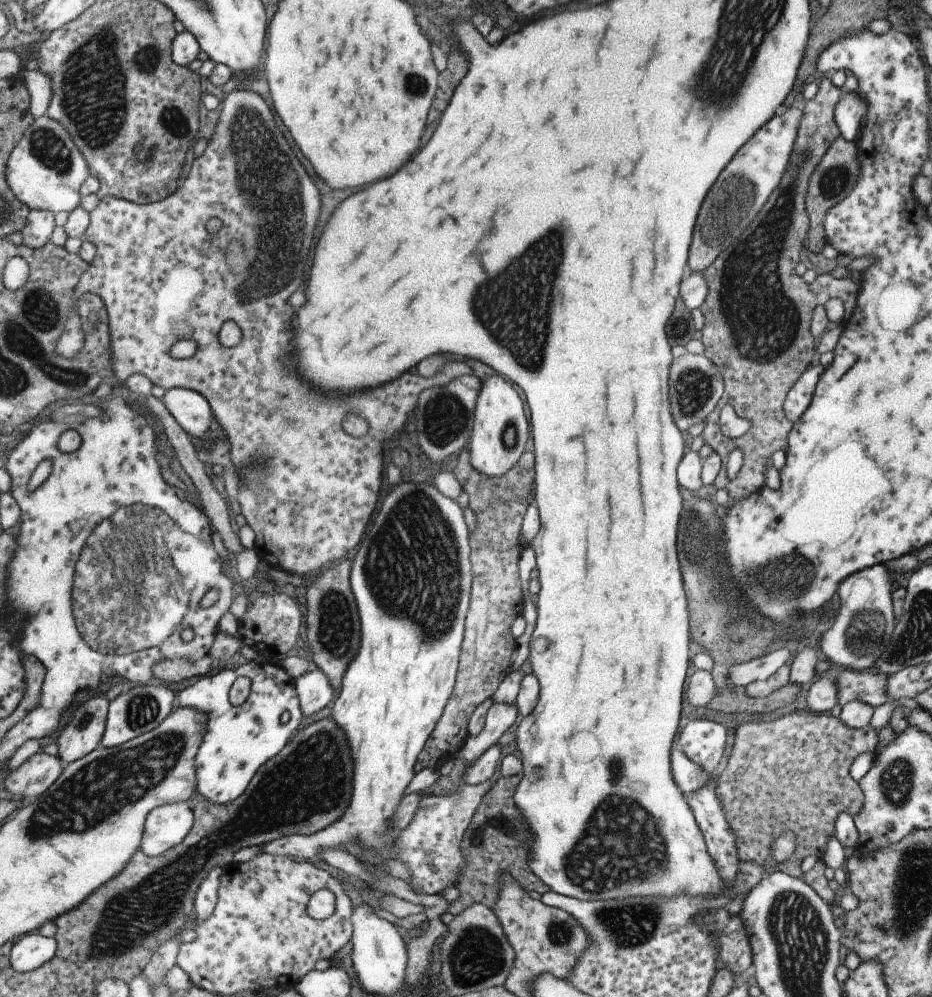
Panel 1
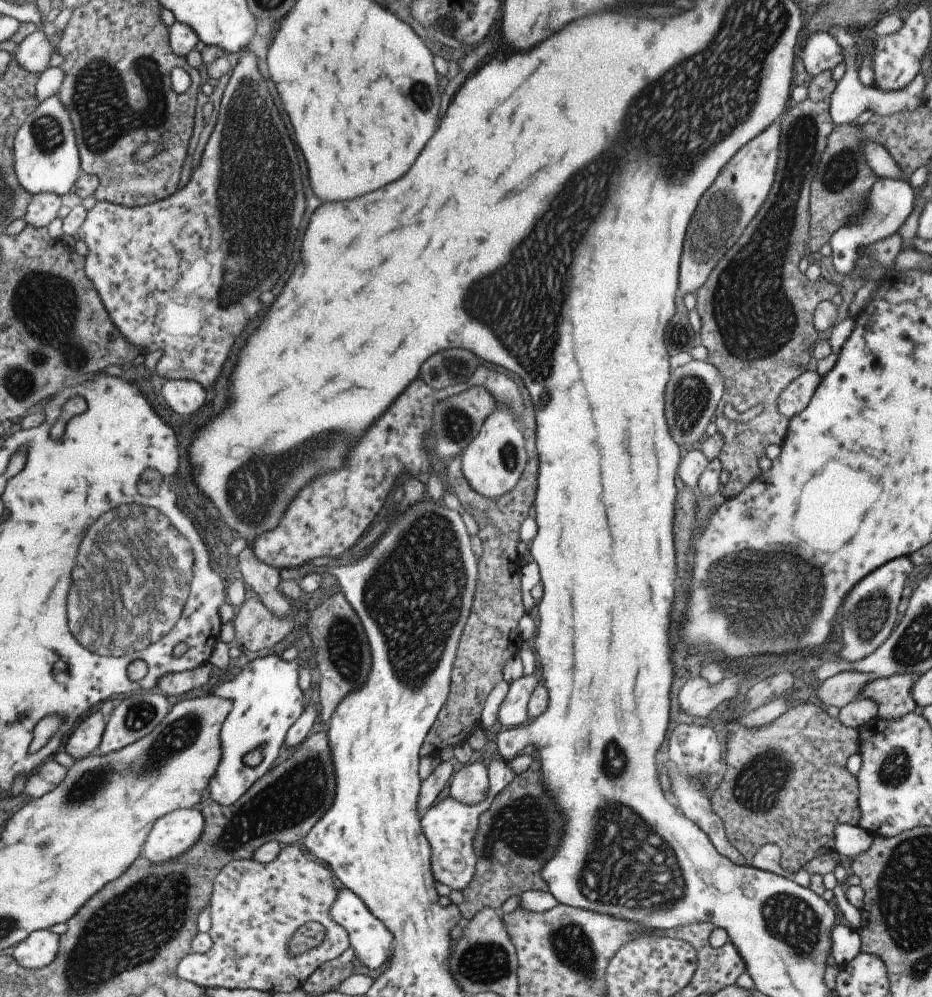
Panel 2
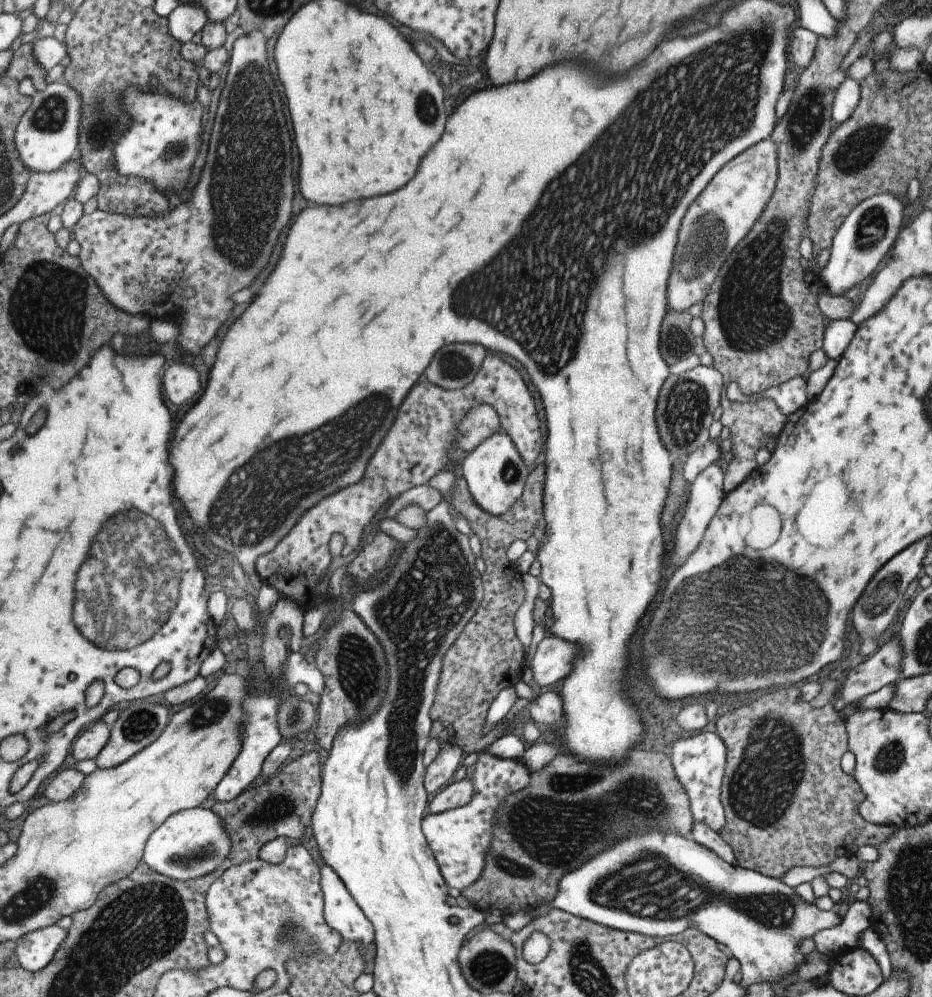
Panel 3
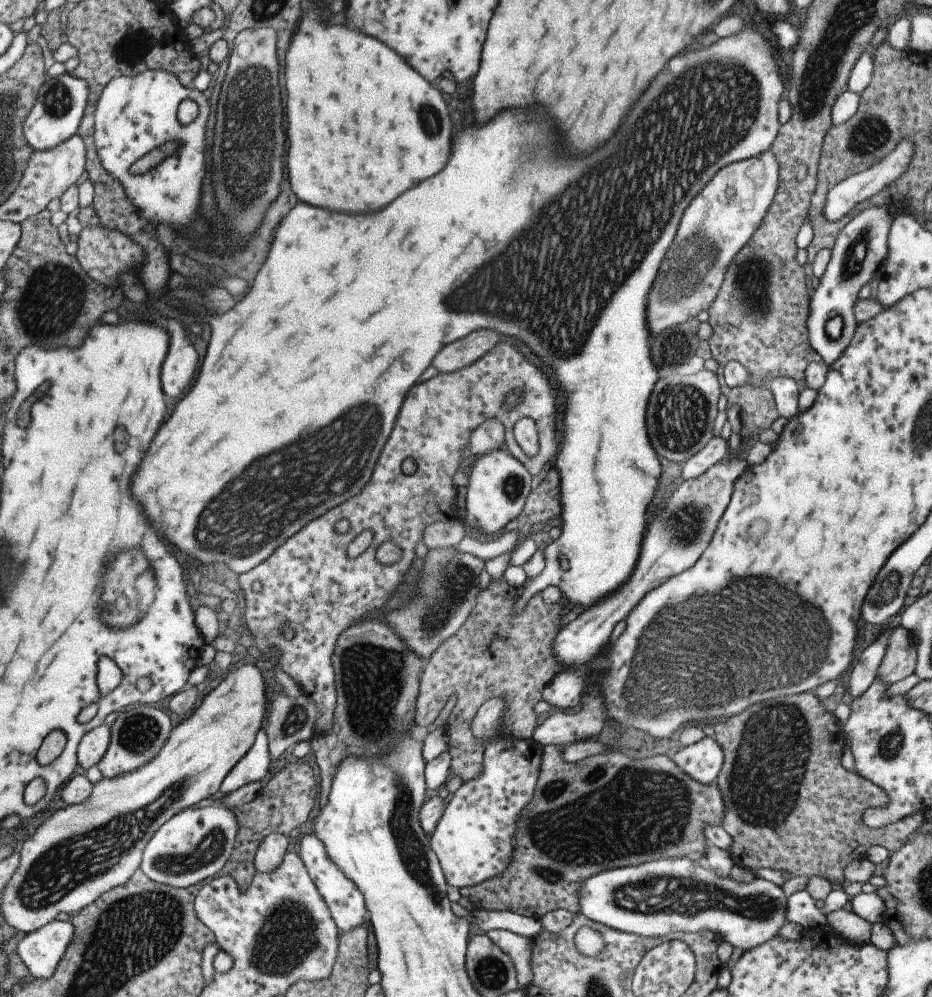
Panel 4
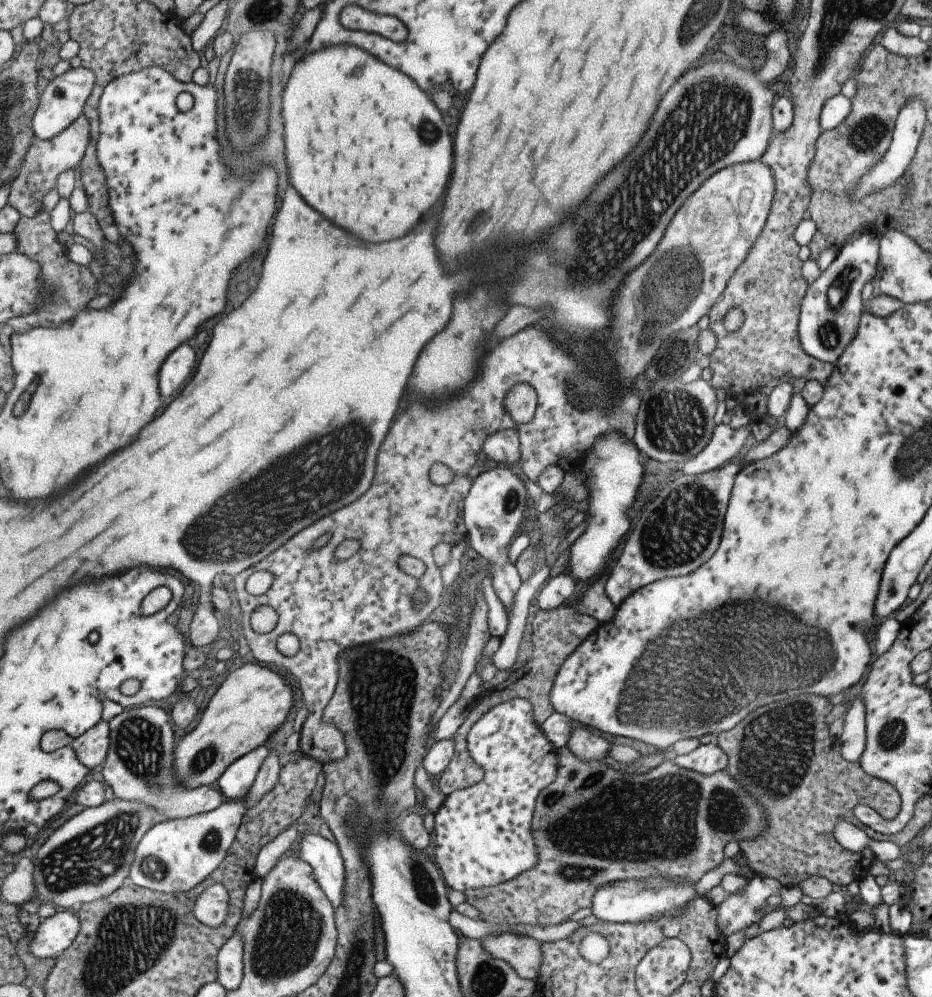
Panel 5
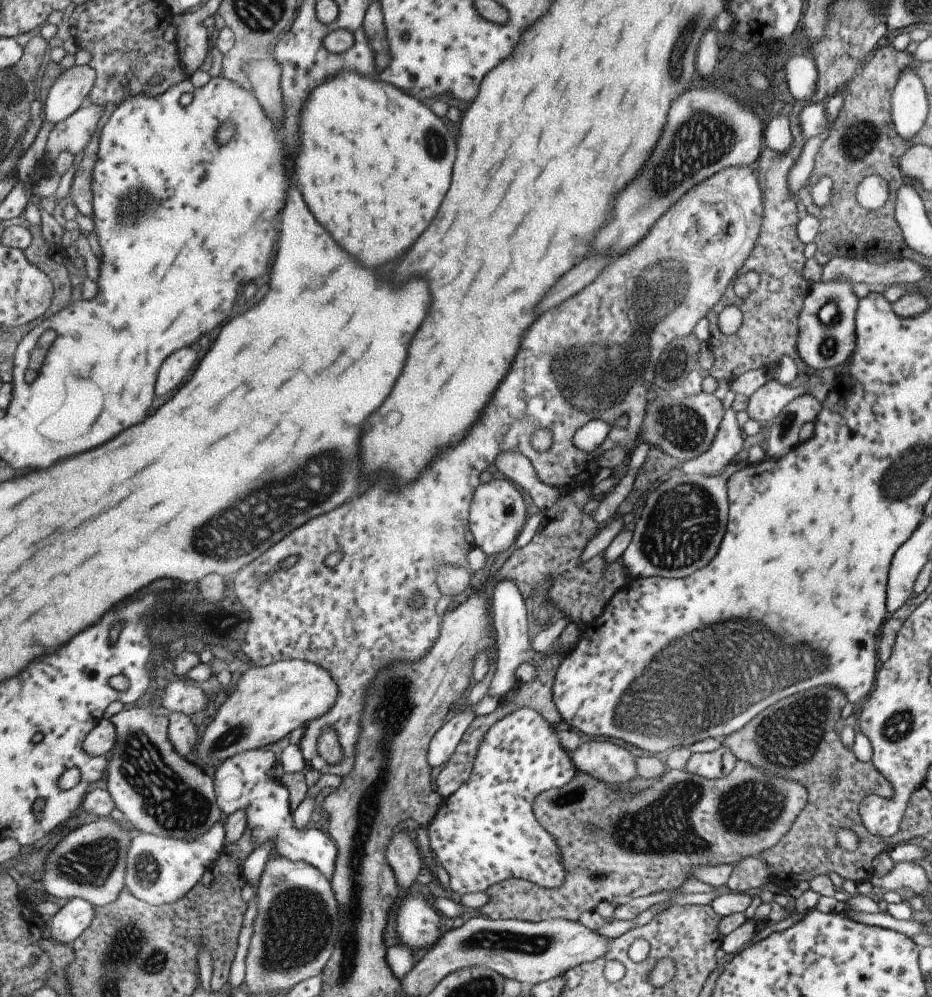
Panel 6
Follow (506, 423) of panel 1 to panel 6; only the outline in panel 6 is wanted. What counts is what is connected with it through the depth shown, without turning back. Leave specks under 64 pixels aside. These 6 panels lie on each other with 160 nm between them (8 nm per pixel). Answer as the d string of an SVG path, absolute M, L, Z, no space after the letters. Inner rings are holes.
M492 479L488 482L480 482L473 490L471 502L467 508L467 524L473 538L473 545L486 556L497 554L501 559L526 522L525 509L525 502L519 490L510 481ZM499 580L493 588L493 592L491 592L491 606L494 614L493 629L495 630L494 636L496 636L494 642L496 659L495 672L493 672L493 678L491 678L491 684L489 684L486 694L491 698L502 700L504 695L517 683L514 676L515 668L524 663L535 667L543 660L545 653L539 654L531 648L527 636L527 620L521 616L523 599L519 590L517 590L517 586L515 586L515 582Z

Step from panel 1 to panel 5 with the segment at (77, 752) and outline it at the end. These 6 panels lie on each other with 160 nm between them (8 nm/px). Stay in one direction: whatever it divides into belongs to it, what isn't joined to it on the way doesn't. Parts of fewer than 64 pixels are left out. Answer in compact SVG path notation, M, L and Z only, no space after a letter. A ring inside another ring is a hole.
M101 721L70 744L79 753L79 760L91 770L106 761L110 753L110 721Z

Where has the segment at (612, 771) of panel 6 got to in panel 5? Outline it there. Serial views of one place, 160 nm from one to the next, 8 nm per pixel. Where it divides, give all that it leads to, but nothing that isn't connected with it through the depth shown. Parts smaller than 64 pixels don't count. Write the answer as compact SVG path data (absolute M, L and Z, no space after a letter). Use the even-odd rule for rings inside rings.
M578 726L571 731L566 746L580 761L607 762L607 756L612 743L601 738L599 734L591 732L591 729Z

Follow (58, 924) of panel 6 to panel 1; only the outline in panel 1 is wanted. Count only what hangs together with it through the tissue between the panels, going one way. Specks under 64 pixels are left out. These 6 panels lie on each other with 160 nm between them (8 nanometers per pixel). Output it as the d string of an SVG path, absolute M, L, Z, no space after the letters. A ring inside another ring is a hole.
M37 932L23 935L12 948L10 959L16 971L30 973L49 962L58 951L58 940Z

